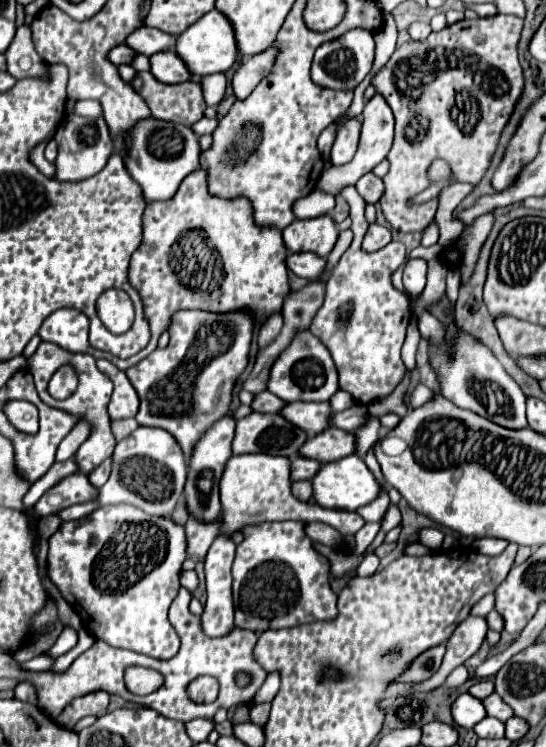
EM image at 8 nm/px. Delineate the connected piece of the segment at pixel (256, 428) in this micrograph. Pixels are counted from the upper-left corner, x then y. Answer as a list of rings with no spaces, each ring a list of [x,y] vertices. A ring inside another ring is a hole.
[[[253,412],[237,420],[231,450],[233,454],[265,452],[293,458],[301,444],[307,440],[307,436],[307,432],[295,428],[279,414]]]

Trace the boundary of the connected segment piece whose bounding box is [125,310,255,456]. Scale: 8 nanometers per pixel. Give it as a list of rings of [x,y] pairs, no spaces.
[[[177,312],[169,326],[169,346],[151,352],[147,358],[125,370],[141,400],[135,416],[139,426],[167,430],[179,442],[185,456],[191,456],[191,444],[195,444],[219,416],[229,414],[235,382],[247,366],[253,326],[253,318],[245,312]]]

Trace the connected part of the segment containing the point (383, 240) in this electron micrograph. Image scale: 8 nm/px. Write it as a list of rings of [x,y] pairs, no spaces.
[[[371,224],[367,231],[367,236],[363,238],[363,250],[373,252],[383,246],[387,246],[392,240],[391,231],[381,225]]]

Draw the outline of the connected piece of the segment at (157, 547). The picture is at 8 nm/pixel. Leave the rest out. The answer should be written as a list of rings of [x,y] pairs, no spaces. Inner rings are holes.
[[[113,504],[111,512],[109,506],[103,506],[87,518],[63,522],[49,538],[49,580],[95,638],[117,648],[167,660],[179,652],[179,636],[167,620],[167,610],[181,588],[179,572],[187,558],[185,550],[185,530],[171,518],[149,516],[129,504]],[[145,522],[159,526],[159,530],[139,532],[127,528],[129,524]],[[111,540],[113,558],[97,558]]]

